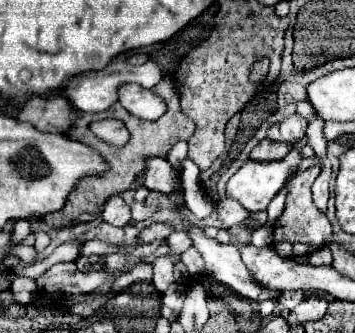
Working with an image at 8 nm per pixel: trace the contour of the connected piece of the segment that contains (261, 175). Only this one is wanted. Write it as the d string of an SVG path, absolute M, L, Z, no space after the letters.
M302 138L284 160L256 162L248 160L226 184L226 198L240 202L248 212L266 210L270 200L280 192L288 176L300 164L300 148L306 144Z

